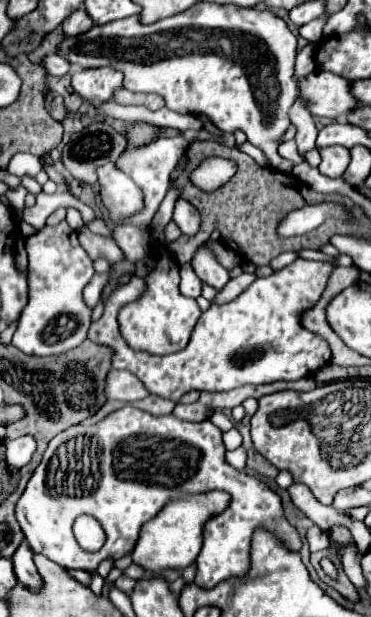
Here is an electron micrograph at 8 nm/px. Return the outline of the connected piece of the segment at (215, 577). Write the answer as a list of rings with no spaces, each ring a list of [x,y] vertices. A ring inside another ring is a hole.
[[[121,408],[113,414],[105,416],[101,422],[93,426],[71,426],[57,434],[45,454],[37,470],[33,472],[23,496],[17,502],[17,522],[35,554],[43,554],[53,562],[59,562],[61,566],[69,570],[95,570],[99,562],[105,558],[121,558],[127,552],[131,552],[137,544],[141,526],[151,520],[167,502],[177,500],[185,494],[197,494],[197,492],[211,492],[211,490],[223,490],[233,496],[229,508],[217,516],[213,516],[205,526],[205,540],[201,554],[197,556],[197,574],[195,584],[201,588],[213,588],[219,582],[227,578],[241,578],[249,572],[251,564],[251,538],[257,528],[265,528],[269,532],[279,534],[279,544],[285,550],[299,552],[301,550],[301,536],[299,532],[287,522],[281,498],[263,482],[257,478],[243,474],[235,468],[231,468],[225,462],[225,446],[221,440],[221,430],[210,419],[203,422],[183,422],[175,418],[173,414],[165,416],[153,416],[149,412],[143,412],[139,408]],[[87,512],[95,516],[105,534],[107,540],[101,550],[97,552],[85,552],[77,544],[71,526],[75,518]]]

